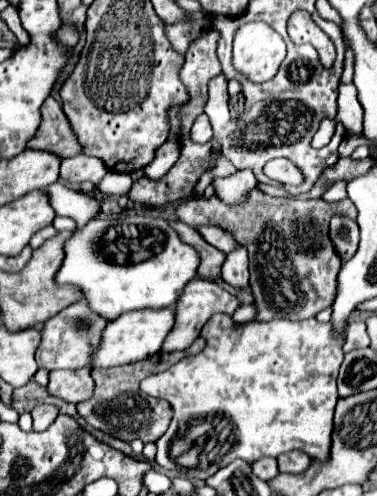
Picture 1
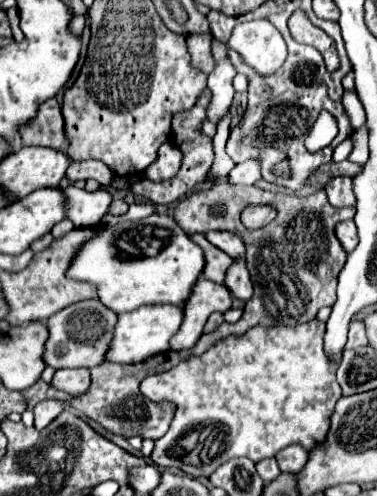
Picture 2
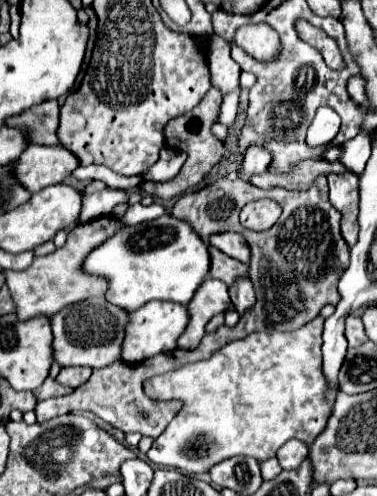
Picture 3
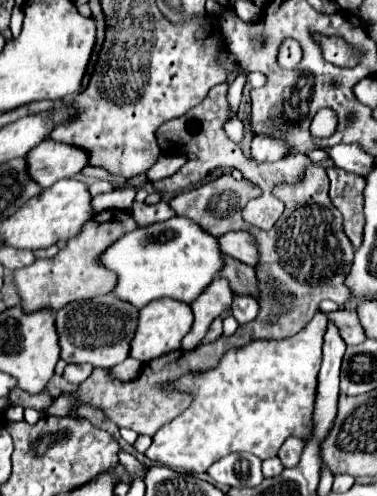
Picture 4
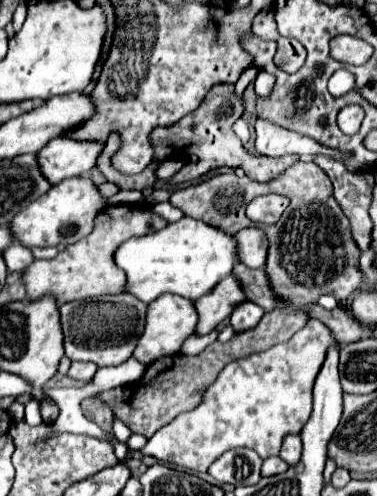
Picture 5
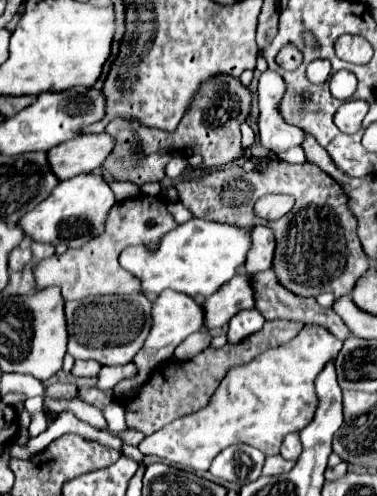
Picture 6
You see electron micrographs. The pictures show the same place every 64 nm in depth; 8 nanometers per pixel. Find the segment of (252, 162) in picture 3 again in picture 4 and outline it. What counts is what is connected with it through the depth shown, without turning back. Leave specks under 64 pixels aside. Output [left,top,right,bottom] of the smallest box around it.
[250,134,286,162]

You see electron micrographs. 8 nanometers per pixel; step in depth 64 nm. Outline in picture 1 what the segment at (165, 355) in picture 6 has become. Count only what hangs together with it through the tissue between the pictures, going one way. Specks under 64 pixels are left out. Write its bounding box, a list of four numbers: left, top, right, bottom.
[90,308,174,368]

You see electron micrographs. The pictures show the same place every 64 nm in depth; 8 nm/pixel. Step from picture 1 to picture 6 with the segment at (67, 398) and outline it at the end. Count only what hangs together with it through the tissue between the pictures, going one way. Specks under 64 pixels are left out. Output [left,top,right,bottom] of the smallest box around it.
[72,360,100,378]

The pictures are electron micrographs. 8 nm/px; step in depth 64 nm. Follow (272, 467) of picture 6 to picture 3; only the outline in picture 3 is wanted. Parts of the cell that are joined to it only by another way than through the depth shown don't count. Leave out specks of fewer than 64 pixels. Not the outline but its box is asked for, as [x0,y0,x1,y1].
[260,458,282,480]

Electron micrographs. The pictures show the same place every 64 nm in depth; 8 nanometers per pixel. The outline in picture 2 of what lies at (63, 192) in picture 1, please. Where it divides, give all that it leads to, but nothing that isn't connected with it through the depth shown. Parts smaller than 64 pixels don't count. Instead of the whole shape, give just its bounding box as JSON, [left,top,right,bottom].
[60,186,112,228]

